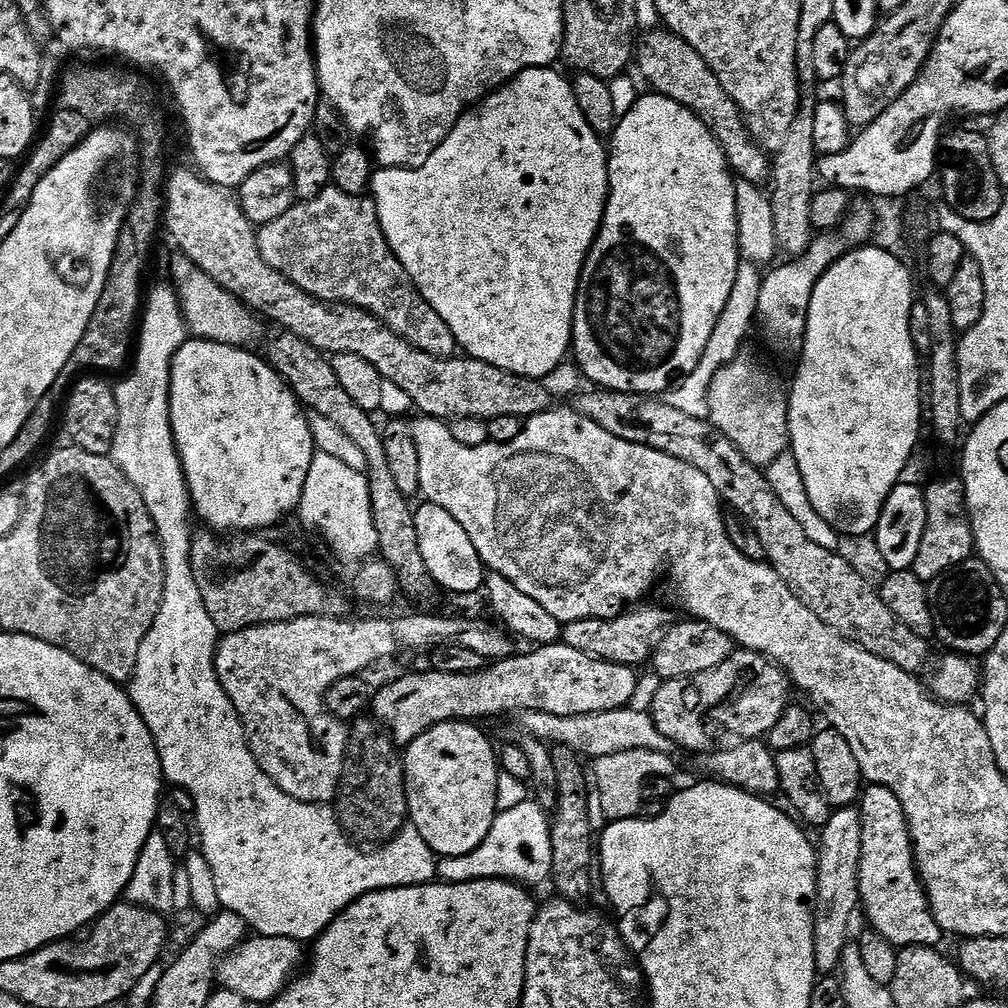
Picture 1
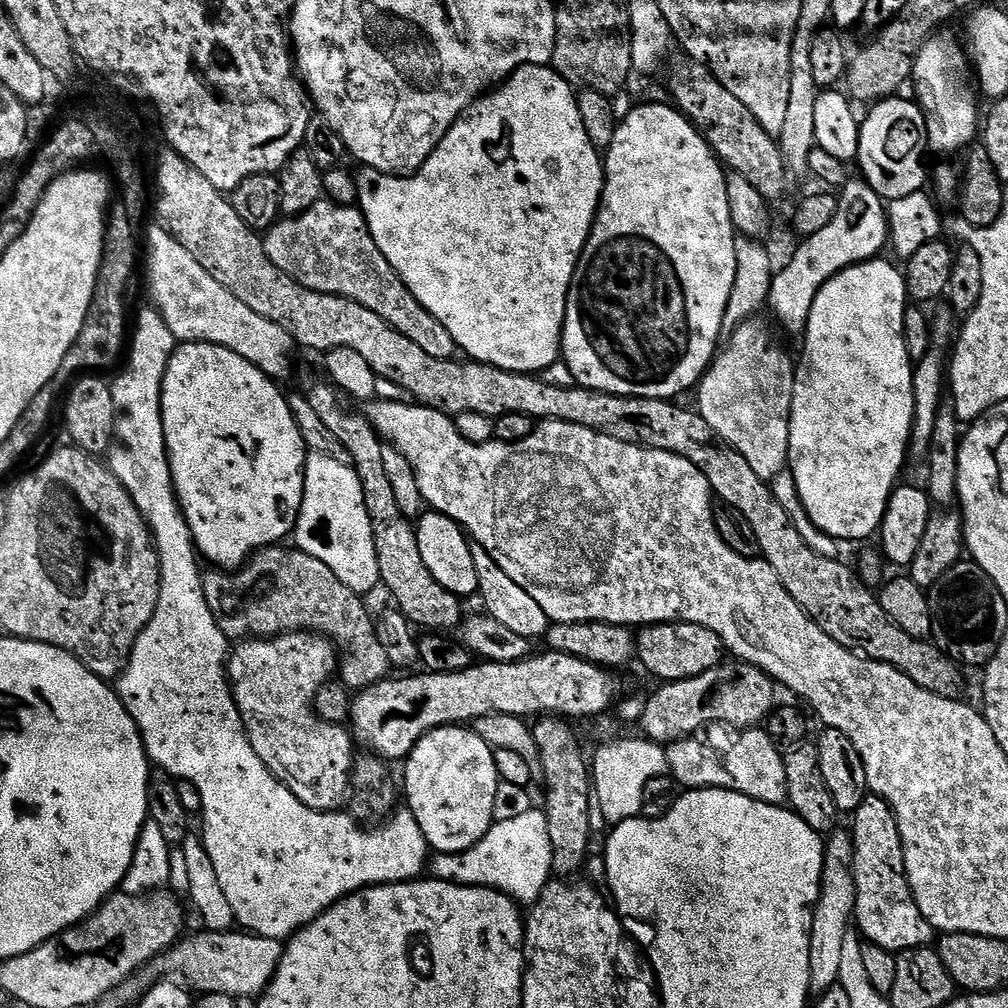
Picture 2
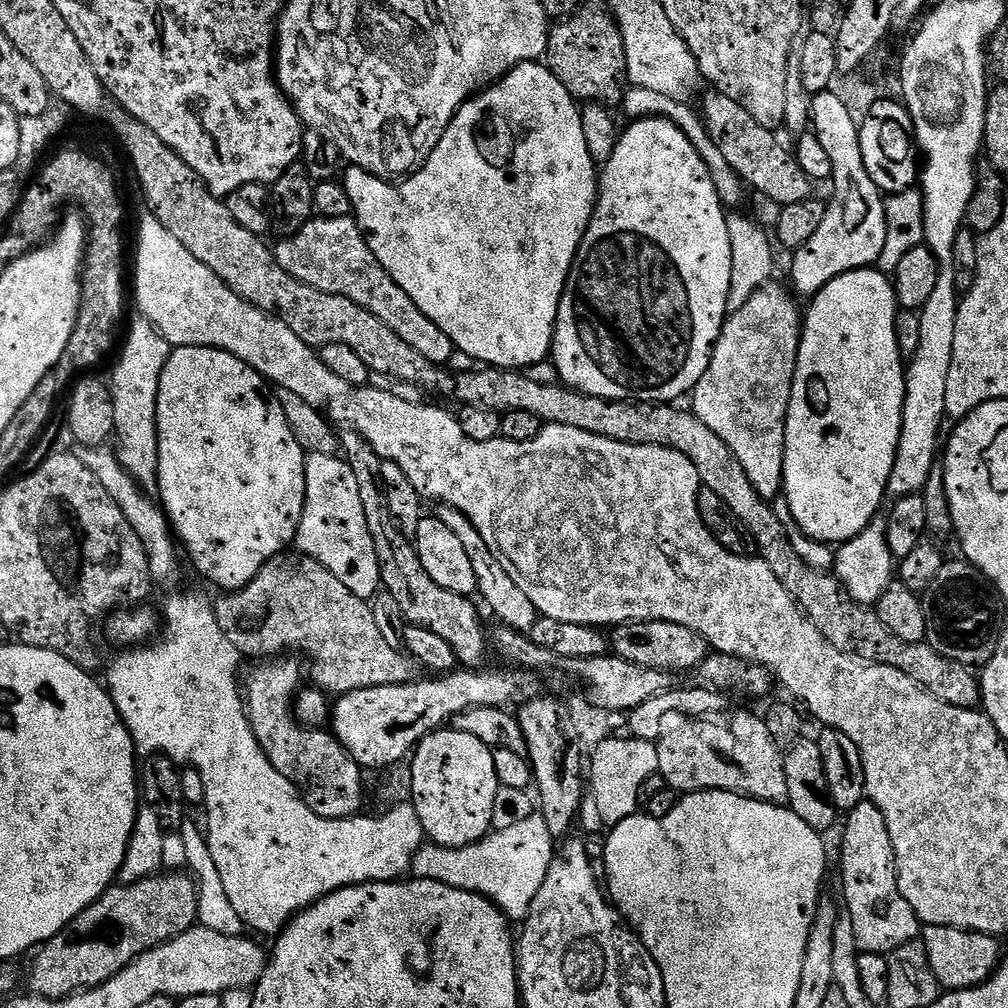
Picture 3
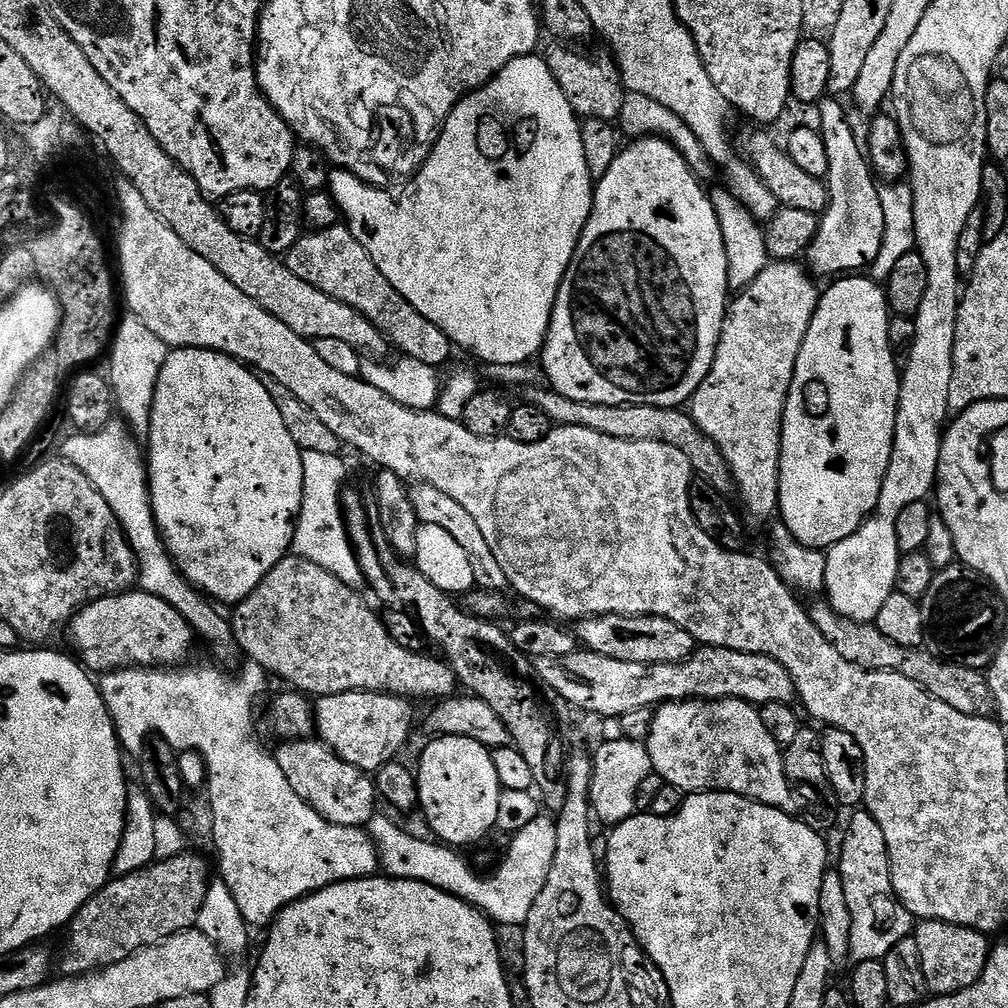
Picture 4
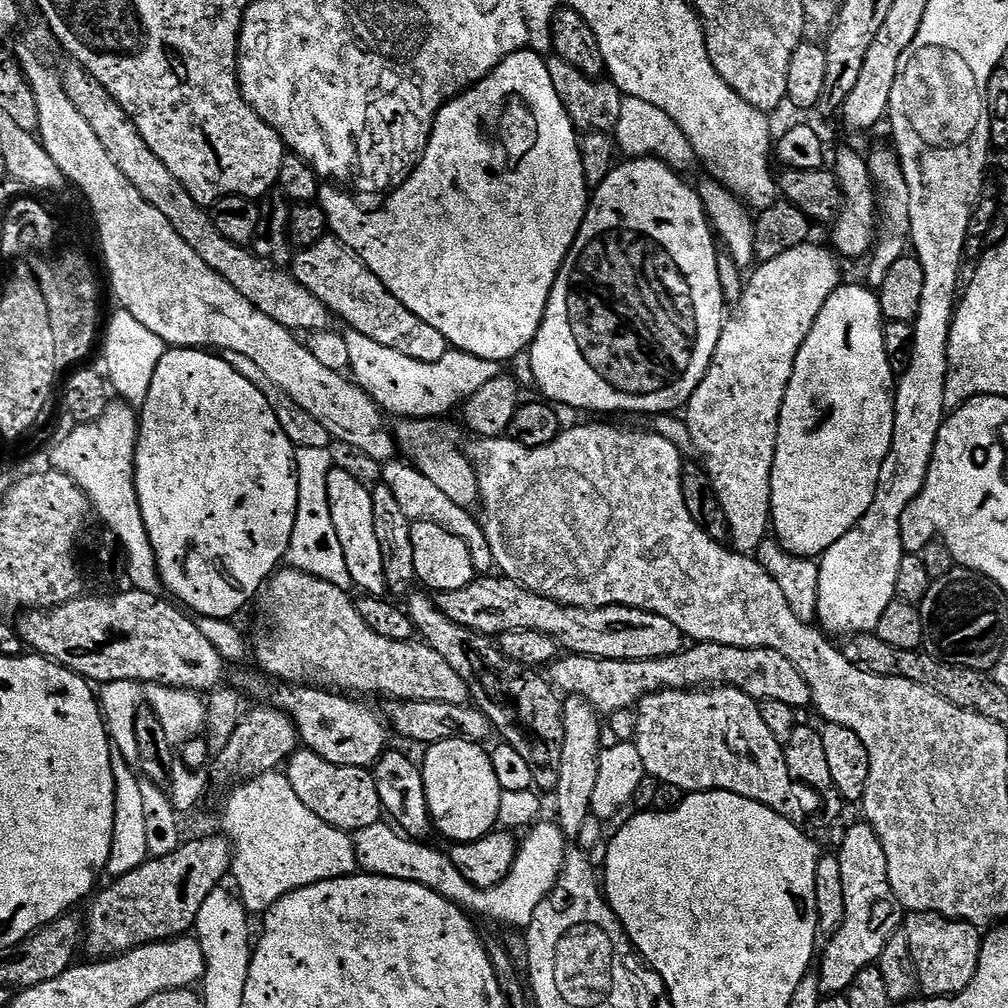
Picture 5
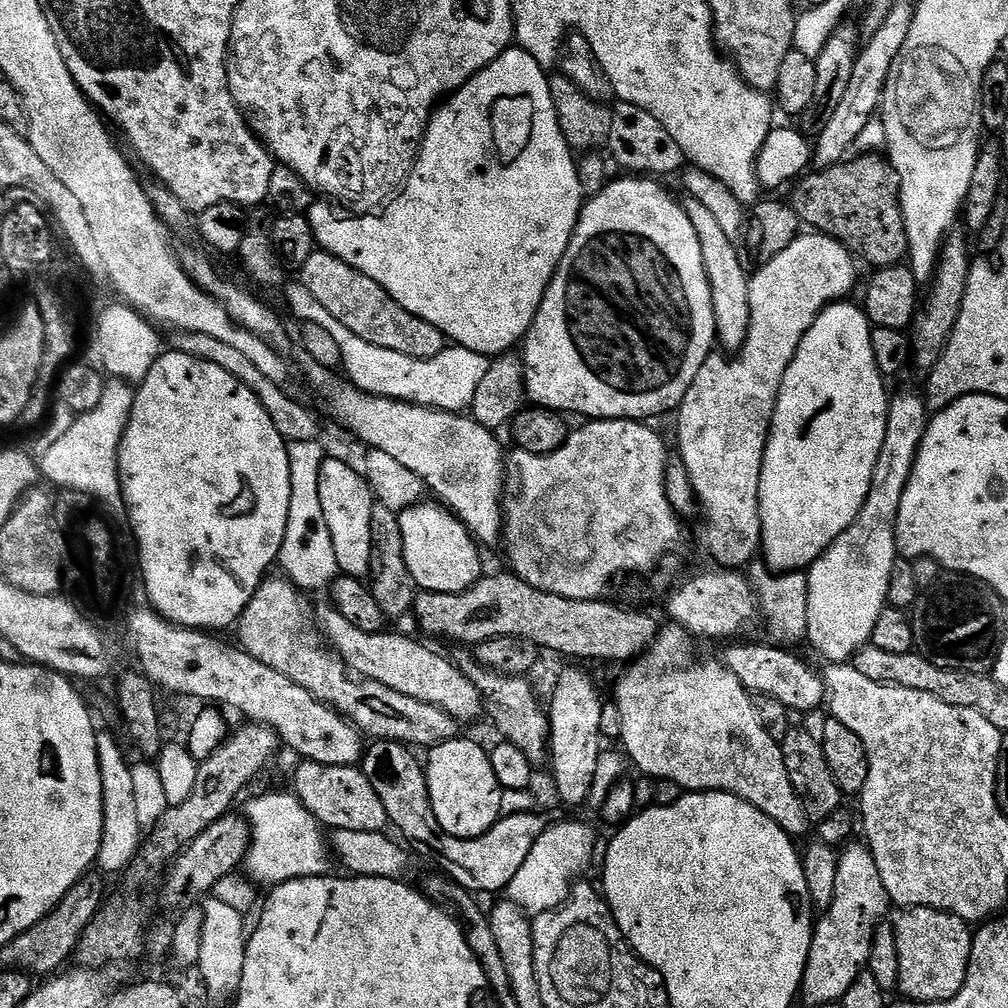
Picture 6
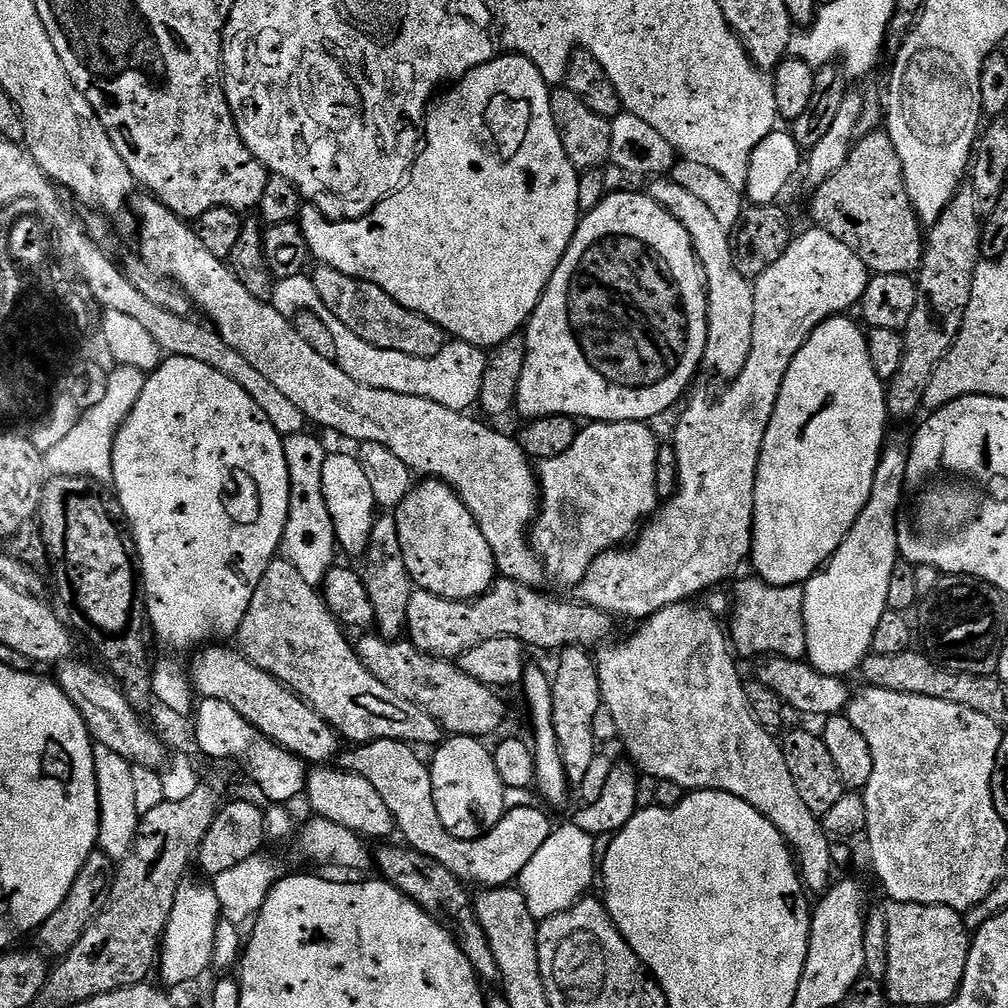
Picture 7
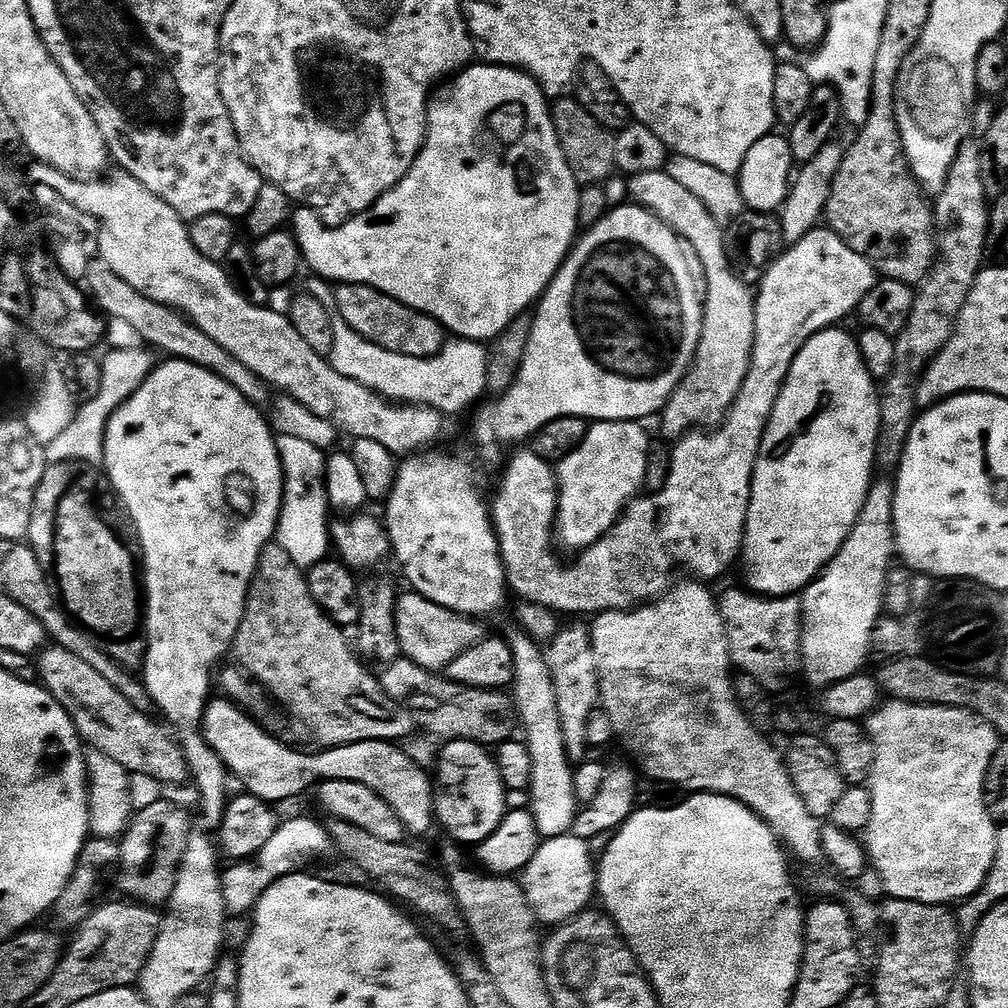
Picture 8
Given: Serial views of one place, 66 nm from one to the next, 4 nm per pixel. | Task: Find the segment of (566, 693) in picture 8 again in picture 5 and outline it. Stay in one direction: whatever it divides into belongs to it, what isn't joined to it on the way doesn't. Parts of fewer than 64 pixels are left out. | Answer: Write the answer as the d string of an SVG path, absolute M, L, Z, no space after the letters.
M569 695L567 699L563 701L564 705L564 737L562 738L562 762L558 762L558 786L556 787L556 791L554 793L554 799L556 799L556 816L554 816L554 823L559 826L564 831L565 837L573 838L572 836L576 836L580 831L583 830L584 827L588 824L588 816L591 817L593 815L592 810L592 799L594 798L594 786L598 782L598 762L600 761L600 754L602 751L602 743L600 744L600 726L602 730L602 724L600 724L596 719L598 719L598 713L595 708L593 708L590 701L588 701L584 697Z

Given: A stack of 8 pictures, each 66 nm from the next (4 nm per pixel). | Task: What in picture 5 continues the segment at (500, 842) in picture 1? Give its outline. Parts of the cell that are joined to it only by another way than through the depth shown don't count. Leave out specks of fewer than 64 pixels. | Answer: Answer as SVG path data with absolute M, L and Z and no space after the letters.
M388 822L366 826L361 832L355 833L356 862L365 873L373 876L418 882L434 890L451 904L459 904L473 917L485 916L488 920L497 920L500 924L514 924L520 930L524 930L534 918L538 902L542 902L551 894L564 865L564 853L570 847L564 831L557 824L542 823L532 824L526 832L528 837L519 841L516 860L506 878L486 889L471 885L459 873L458 867L451 861L447 851L439 852L438 849L426 844L428 842L409 838Z

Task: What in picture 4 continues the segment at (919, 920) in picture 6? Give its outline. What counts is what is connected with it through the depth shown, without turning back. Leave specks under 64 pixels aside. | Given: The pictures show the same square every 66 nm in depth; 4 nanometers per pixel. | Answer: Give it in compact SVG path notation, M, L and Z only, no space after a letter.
M921 920L915 925L914 939L918 946L918 958L922 962L922 974L926 974L929 993L949 996L974 986L978 978L982 978L982 970L990 951L990 940L985 933L961 924Z

